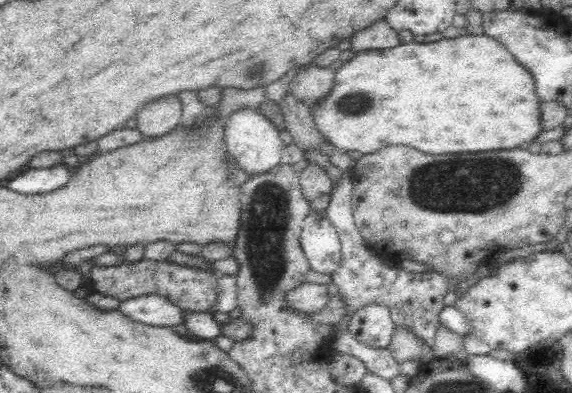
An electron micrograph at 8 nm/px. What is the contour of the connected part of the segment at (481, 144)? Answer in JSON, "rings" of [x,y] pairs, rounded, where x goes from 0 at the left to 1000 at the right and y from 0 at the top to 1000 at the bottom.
{"rings":[[[844,84],[839,89],[804,87],[795,97],[778,97],[764,107],[736,112],[719,104],[715,112],[698,109],[687,122],[622,135],[610,158],[586,168],[584,216],[579,234],[558,275],[545,280],[545,293],[563,346],[601,387],[624,384],[631,392],[645,392],[680,366],[708,366],[743,392],[799,392],[918,377],[918,369],[925,369],[925,361],[932,361],[946,336],[953,333],[946,290],[948,265],[949,257],[939,247],[935,201],[928,183],[911,168],[871,102]]]}

